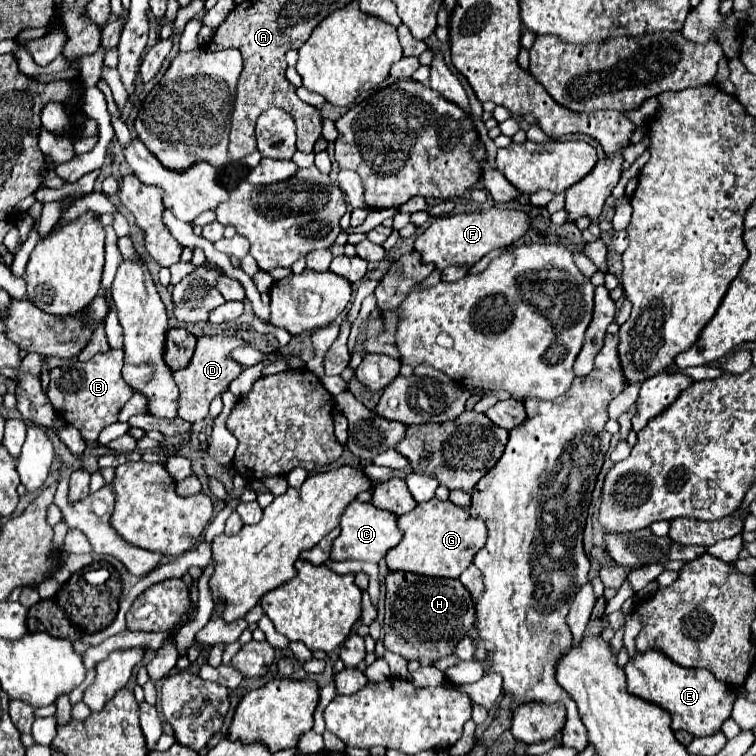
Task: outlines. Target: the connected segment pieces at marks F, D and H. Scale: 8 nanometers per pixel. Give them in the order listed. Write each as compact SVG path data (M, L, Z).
M501 206L481 208L475 212L437 218L421 236L417 236L415 250L421 254L423 262L431 262L437 266L437 270L443 270L453 264L475 264L487 252L517 242L521 236L525 236L525 230L529 230L529 216L525 212Z
M201 336L197 338L197 348L195 348L195 354L189 366L173 372L173 380L179 386L179 400L177 400L179 418L187 422L199 422L207 418L211 400L227 392L229 384L243 372L243 366L229 356L235 348L243 348L243 346L249 346L249 342L245 342L239 336Z
M389 572L385 584L383 644L387 650L401 654L405 660L419 660L423 666L435 664L439 658L453 654L459 640L463 640L475 626L473 598L459 580L411 572Z

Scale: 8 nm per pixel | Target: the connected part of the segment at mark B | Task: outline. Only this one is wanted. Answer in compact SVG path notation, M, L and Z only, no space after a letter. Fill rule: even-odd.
M111 348L109 352L95 354L89 362L73 362L69 366L53 368L49 372L49 400L53 408L57 410L57 416L63 418L67 424L75 426L85 442L97 442L99 432L115 424L119 420L121 408L131 398L133 390L129 390L129 384L121 378L121 366L123 366L123 350Z

